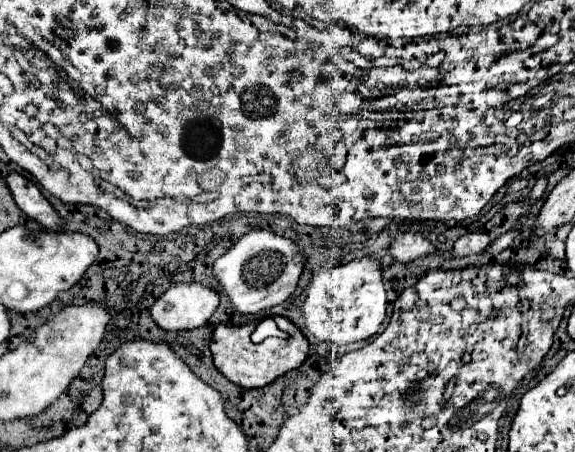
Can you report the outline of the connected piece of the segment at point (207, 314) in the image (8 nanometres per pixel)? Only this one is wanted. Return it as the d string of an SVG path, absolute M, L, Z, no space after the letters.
M199 283L169 287L151 307L153 321L163 331L191 331L209 323L219 307L219 295Z

